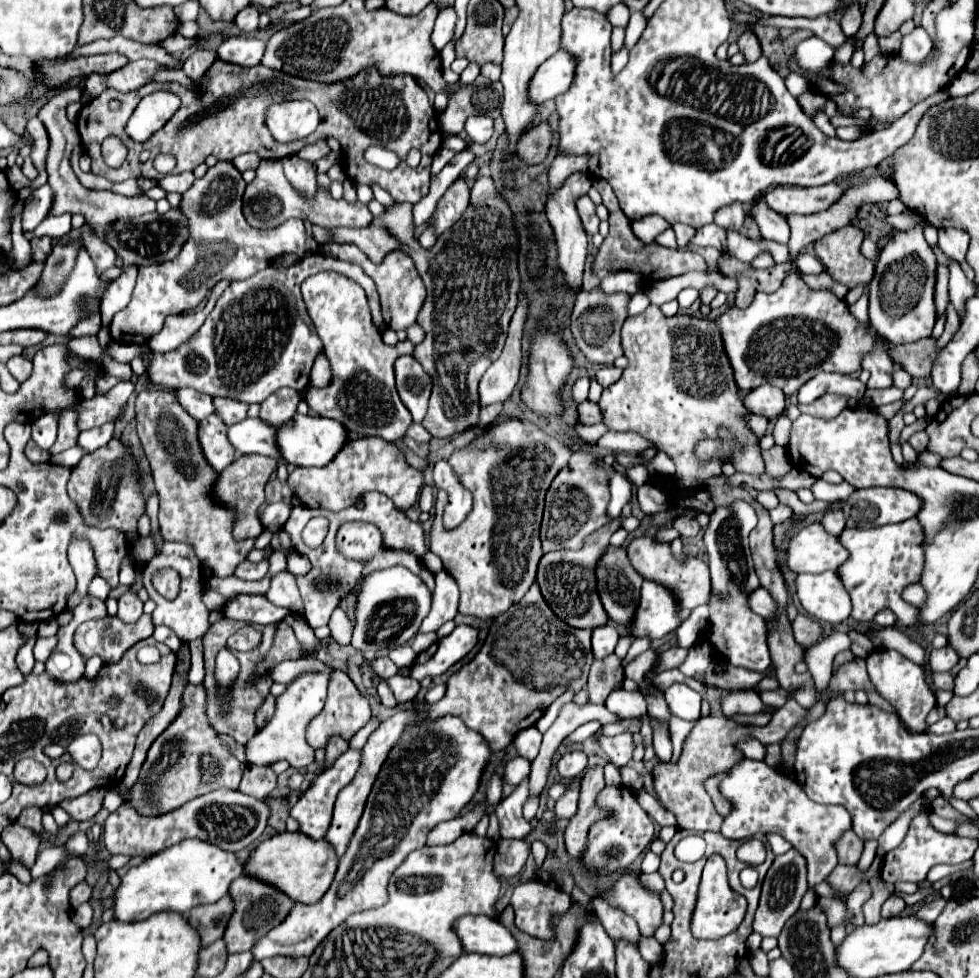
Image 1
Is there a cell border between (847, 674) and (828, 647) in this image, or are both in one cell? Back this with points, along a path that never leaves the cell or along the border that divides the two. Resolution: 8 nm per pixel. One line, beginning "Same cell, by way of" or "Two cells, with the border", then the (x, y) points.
Two cells, with the border (833, 672), (832, 678), (830, 679), (829, 688), (845, 692)

